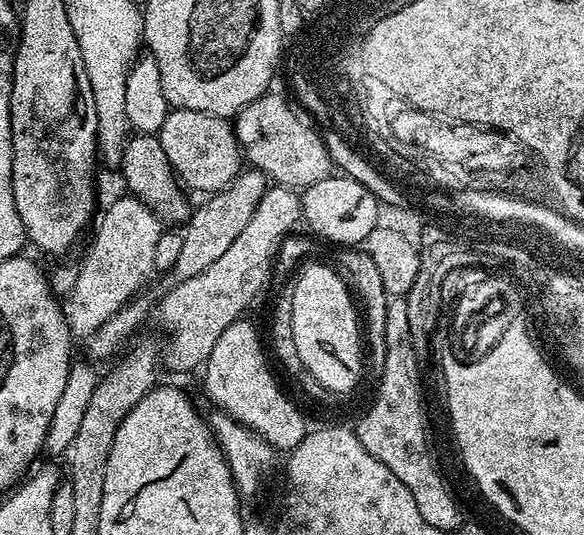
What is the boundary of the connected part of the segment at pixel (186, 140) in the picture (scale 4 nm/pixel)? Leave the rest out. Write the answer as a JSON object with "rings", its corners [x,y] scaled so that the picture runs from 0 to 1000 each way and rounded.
{"rings":[[[295,202],[288,207],[271,256],[277,269],[277,279],[284,282],[284,299],[291,299],[303,333],[324,357],[356,355],[349,359],[368,359],[380,355],[392,340],[404,335],[404,327],[414,316],[414,290],[411,271],[404,260],[404,245],[399,230],[389,219],[373,213],[354,213],[353,209]]]}

